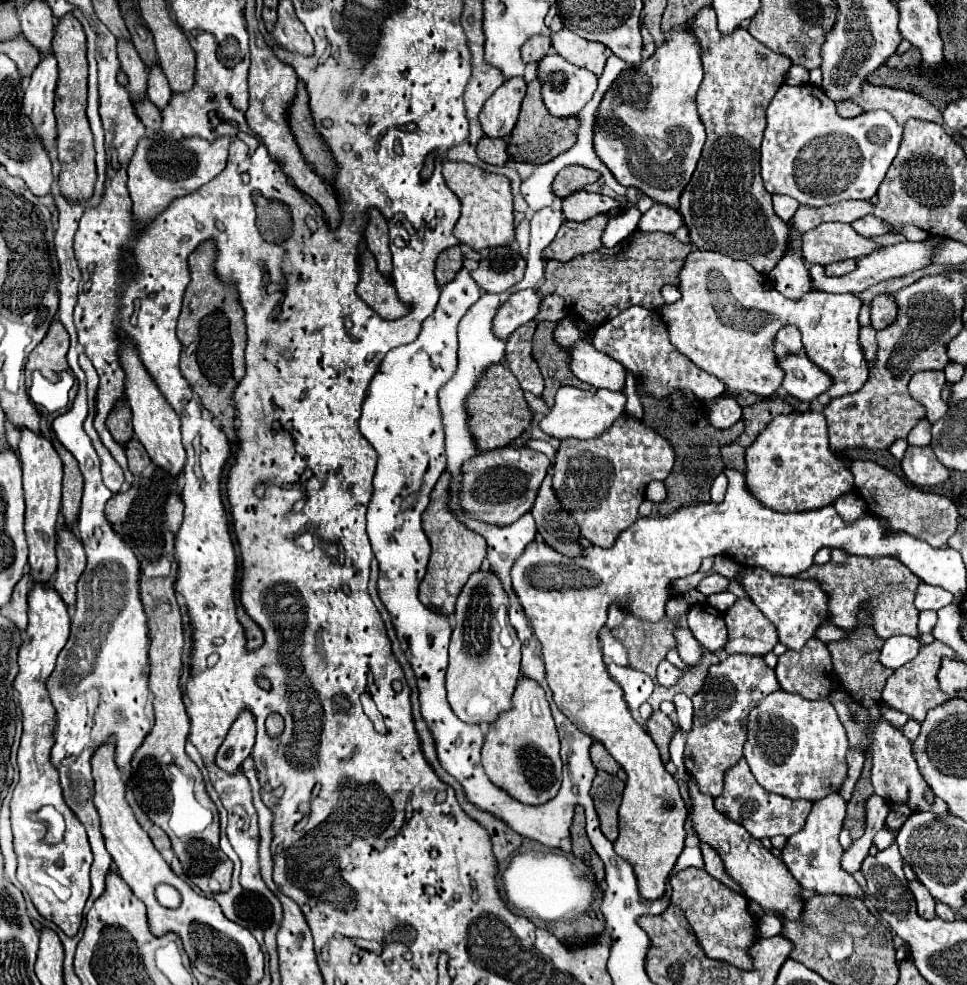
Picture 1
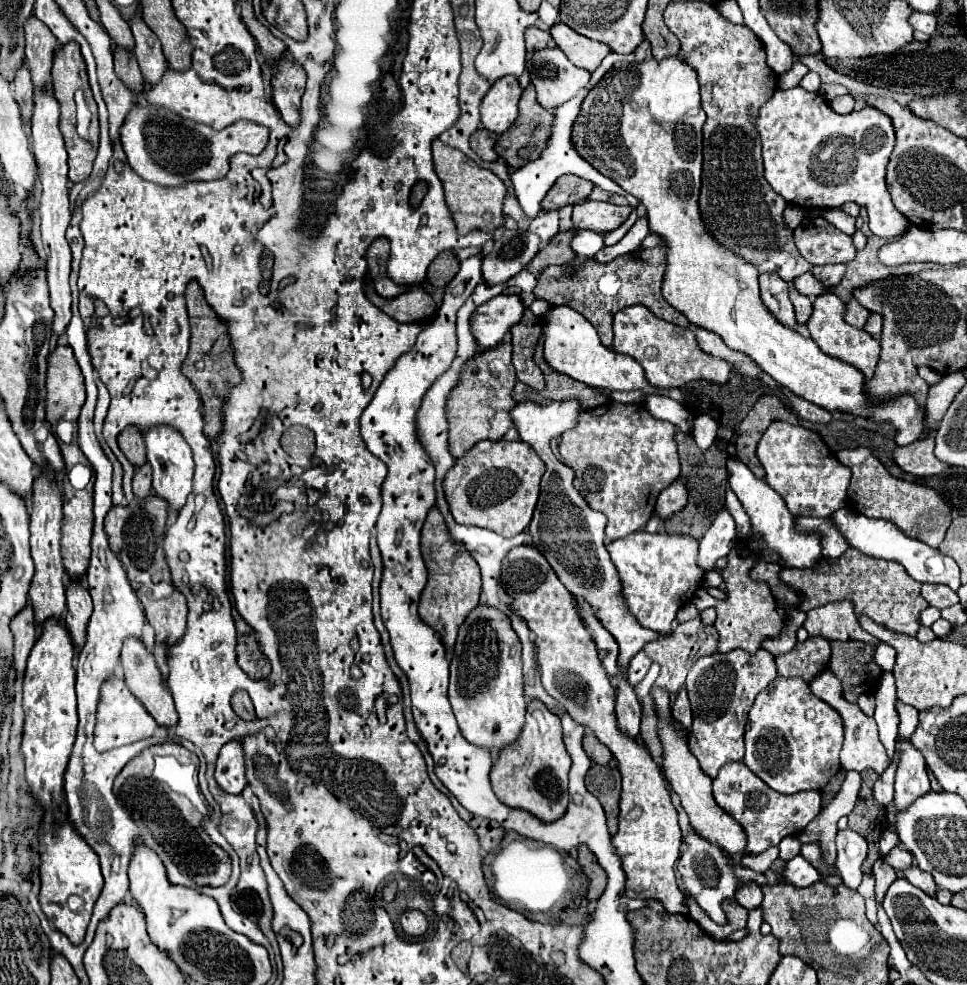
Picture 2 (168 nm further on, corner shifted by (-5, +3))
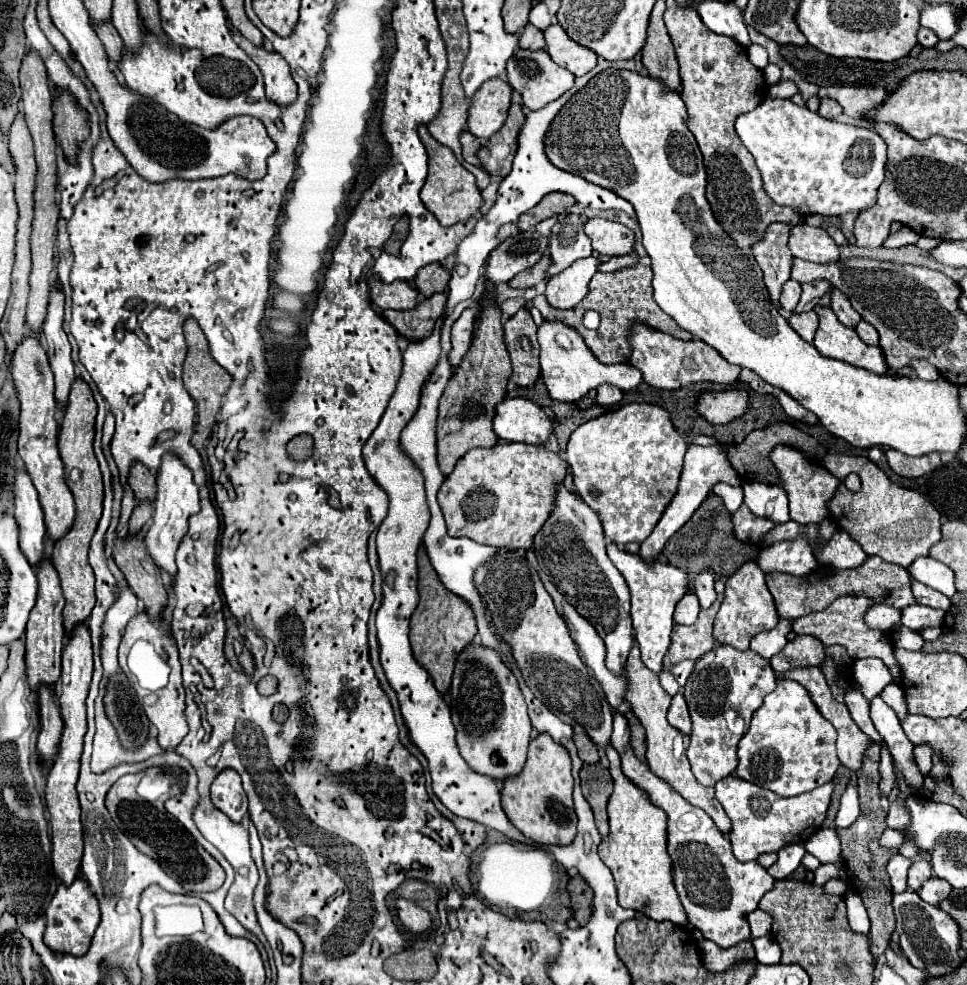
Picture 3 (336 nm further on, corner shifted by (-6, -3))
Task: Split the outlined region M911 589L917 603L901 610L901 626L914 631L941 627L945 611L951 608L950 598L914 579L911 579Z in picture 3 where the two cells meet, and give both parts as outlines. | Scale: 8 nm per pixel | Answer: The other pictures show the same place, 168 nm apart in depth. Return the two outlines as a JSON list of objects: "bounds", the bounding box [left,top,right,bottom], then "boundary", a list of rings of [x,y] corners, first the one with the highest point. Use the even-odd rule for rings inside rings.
[{"bounds":[911,579,951,611],"boundary":[[[911,579],[911,589],[914,599],[918,604],[944,611],[951,608],[950,598],[943,595],[942,592],[938,592],[938,590],[933,590],[930,586],[926,586],[925,584],[917,582],[917,580]]]},{"bounds":[901,603,944,631],"boundary":[[[918,603],[912,604],[901,610],[901,626],[914,631],[924,627],[941,627],[944,615],[944,610],[930,608],[930,606],[923,606]]]}]

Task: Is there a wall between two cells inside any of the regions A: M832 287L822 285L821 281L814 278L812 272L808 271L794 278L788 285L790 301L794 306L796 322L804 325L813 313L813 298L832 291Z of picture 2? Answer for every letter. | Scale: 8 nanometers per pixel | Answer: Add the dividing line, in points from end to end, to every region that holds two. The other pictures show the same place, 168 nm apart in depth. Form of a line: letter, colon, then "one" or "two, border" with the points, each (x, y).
A: two, border (791, 283), (800, 293), (812, 299)

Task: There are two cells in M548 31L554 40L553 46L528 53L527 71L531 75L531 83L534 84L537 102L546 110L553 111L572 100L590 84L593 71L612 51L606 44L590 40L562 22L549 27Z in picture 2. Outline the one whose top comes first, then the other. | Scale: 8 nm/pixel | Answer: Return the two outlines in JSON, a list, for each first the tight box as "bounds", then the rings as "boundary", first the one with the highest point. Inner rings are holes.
[{"bounds":[548,22,612,73],"boundary":[[[562,22],[549,27],[548,31],[554,40],[553,46],[563,50],[574,66],[588,70],[589,73],[593,73],[612,52],[606,44],[590,40]]]},{"bounds":[527,46,592,111],"boundary":[[[552,46],[537,50],[527,55],[527,71],[531,75],[531,83],[534,84],[537,102],[546,110],[553,111],[565,102],[572,100],[579,91],[590,84],[592,73],[588,70],[574,66],[565,52],[559,47]]]}]

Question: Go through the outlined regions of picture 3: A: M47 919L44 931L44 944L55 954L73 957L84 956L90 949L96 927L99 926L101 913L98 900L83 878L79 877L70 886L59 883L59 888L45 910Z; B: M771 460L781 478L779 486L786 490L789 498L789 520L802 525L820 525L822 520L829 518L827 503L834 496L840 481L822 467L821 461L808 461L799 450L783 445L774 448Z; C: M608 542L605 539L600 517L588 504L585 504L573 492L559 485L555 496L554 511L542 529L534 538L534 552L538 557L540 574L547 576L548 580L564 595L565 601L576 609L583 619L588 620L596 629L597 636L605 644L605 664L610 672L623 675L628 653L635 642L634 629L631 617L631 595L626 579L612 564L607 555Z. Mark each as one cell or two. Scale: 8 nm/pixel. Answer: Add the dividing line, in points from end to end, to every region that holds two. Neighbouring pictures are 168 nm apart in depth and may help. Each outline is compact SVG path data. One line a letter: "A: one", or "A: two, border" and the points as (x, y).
A: one
B: one
C: one

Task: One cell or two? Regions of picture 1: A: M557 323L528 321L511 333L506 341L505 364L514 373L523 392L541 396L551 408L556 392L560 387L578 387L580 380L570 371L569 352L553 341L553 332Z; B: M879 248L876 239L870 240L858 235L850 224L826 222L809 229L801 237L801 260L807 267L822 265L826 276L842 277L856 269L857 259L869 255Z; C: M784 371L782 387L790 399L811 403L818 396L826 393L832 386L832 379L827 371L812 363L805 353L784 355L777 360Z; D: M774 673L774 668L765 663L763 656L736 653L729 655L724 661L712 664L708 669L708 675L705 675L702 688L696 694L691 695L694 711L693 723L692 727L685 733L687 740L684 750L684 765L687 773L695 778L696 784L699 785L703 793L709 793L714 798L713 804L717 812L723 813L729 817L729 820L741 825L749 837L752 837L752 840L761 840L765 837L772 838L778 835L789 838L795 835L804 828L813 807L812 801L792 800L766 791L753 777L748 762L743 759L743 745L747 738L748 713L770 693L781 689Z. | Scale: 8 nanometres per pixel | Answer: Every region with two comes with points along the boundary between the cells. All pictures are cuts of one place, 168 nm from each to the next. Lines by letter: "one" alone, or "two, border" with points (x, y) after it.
A: two, border (537, 324), (531, 338), (531, 356), (535, 360), (544, 382), (541, 395)
B: two, border (856, 260), (853, 258), (839, 260), (824, 266)
C: one
D: two, border (742, 759), (740, 758), (723, 775), (723, 786), (720, 793), (714, 798)

